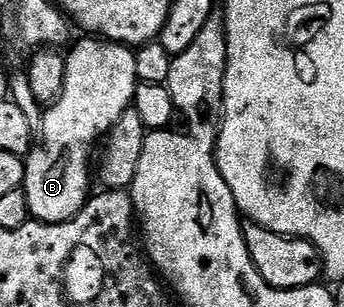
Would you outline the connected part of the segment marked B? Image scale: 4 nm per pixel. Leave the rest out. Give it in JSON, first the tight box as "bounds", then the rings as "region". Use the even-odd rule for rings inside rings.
{"bounds":[24,37,139,223],"region":[[[82,37],[82,40],[76,43],[69,48],[71,51],[65,52],[64,87],[60,97],[55,103],[49,104],[42,113],[40,132],[42,151],[31,150],[24,159],[26,164],[24,190],[28,197],[28,209],[31,216],[39,223],[66,223],[82,212],[82,206],[92,195],[92,190],[90,191],[90,175],[92,179],[90,150],[93,149],[94,142],[96,142],[96,147],[100,137],[110,134],[116,121],[120,121],[122,114],[131,107],[139,84],[136,77],[136,57],[131,48],[120,43],[111,43],[101,37]]]}

